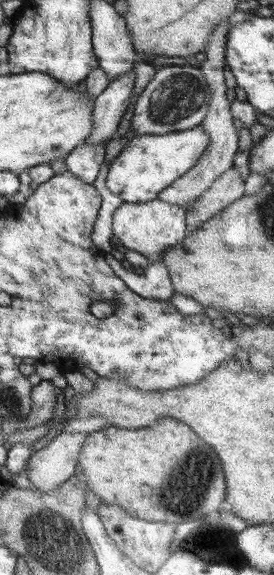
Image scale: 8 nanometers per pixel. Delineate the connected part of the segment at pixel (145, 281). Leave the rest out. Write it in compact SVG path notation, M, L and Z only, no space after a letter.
M111 253L105 255L112 270L126 283L126 286L147 299L170 300L175 293L168 267L162 262L151 262L142 274L126 270Z

